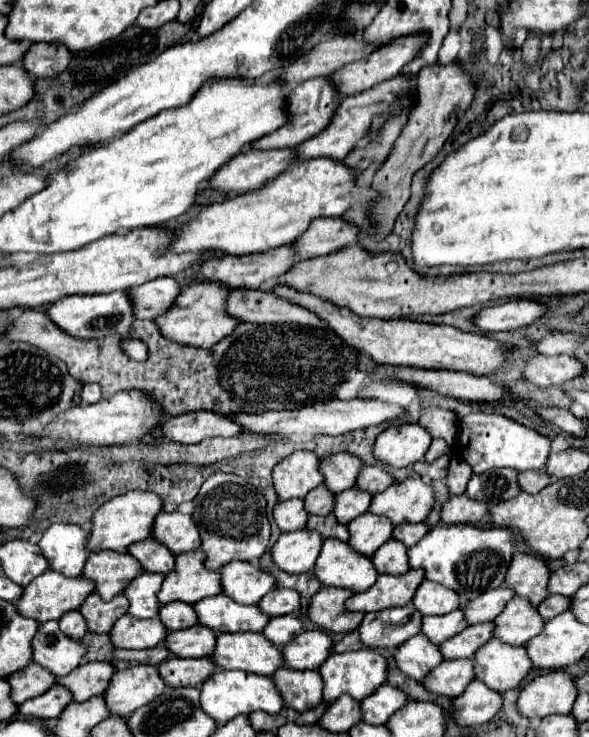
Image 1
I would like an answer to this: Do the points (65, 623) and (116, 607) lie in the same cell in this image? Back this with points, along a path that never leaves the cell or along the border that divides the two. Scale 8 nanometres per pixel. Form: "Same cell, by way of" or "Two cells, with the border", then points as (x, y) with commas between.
Two cells, with the border (78, 609), (78, 612), (82, 614), (82, 616), (85, 618), (87, 633)

